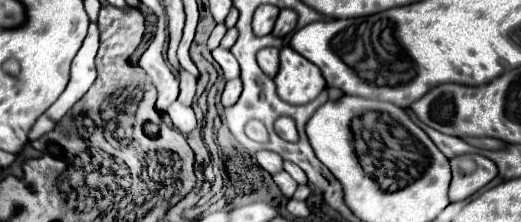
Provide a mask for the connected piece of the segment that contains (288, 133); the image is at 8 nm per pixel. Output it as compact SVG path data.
M286 116L278 118L276 124L274 124L274 128L276 128L276 134L282 136L284 140L298 142L298 132L296 132L296 126L294 126L294 120L292 118L286 118Z

